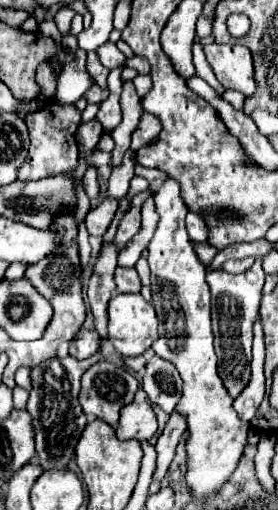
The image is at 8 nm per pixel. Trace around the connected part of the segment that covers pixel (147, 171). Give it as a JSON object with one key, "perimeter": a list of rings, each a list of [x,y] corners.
{"perimeter":[[[135,165],[135,173],[137,173],[137,176],[146,178],[149,182],[156,181],[157,179],[164,181],[169,177],[158,169],[146,168],[141,165]]]}

